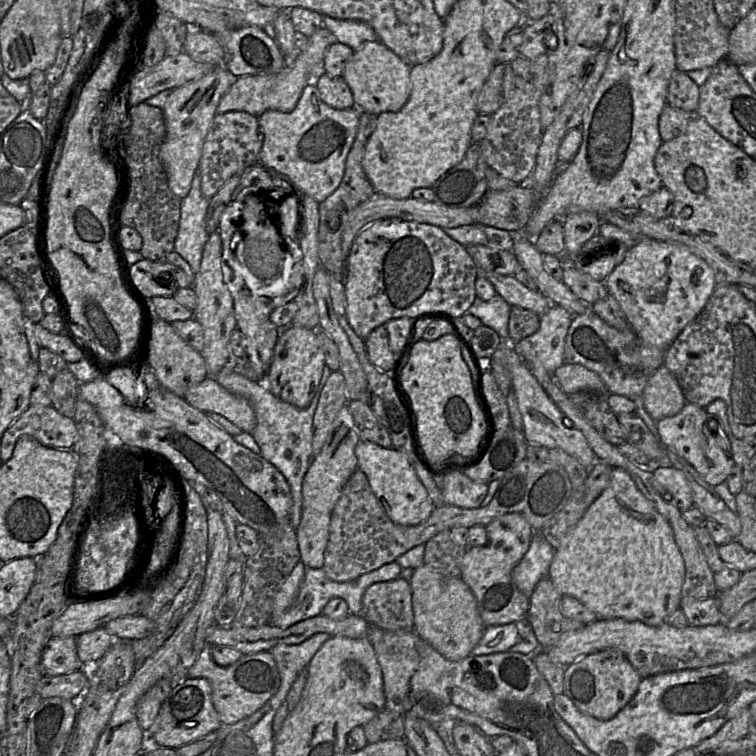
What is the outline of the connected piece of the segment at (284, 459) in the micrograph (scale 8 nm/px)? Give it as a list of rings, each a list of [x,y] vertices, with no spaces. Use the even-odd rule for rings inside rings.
[[[325,365],[317,391],[307,408],[300,409],[277,398],[263,382],[255,382],[235,372],[222,369],[215,377],[217,382],[229,392],[247,399],[256,415],[256,426],[251,433],[242,432],[234,440],[261,455],[284,476],[290,486],[292,506],[289,513],[291,526],[298,528],[301,519],[302,482],[312,461],[312,423],[314,413],[331,370]]]

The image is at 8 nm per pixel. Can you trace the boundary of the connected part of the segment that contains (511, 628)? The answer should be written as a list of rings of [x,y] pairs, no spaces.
[[[515,623],[488,626],[485,628],[481,640],[472,650],[471,655],[507,652],[522,640]]]

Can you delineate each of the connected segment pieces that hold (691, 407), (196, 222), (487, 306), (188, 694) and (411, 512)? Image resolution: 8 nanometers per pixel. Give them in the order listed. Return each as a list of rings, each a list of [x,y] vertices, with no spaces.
[[[687,402],[678,414],[657,421],[656,426],[661,444],[689,462],[706,483],[716,486],[726,480],[735,463],[730,444],[722,447],[708,429],[708,418],[705,408]]]
[[[198,166],[190,191],[181,202],[179,228],[174,244],[174,251],[190,264],[194,273],[200,270],[203,249],[209,237],[206,229],[209,203],[210,199],[201,192]]]
[[[499,294],[484,301],[475,298],[467,313],[477,317],[483,326],[492,328],[504,341],[510,341],[509,317],[511,305]]]
[[[185,677],[173,682],[173,688],[163,701],[152,727],[147,731],[156,746],[177,749],[206,734],[216,732],[221,724],[212,702],[212,687],[205,678]]]
[[[359,441],[354,453],[357,458],[358,469],[365,474],[373,494],[393,523],[402,526],[414,526],[422,523],[430,516],[434,506],[404,454],[393,448],[385,449],[367,441]]]

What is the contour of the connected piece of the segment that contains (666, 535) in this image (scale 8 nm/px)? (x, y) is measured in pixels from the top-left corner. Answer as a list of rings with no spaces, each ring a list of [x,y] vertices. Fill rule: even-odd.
[[[612,468],[608,486],[589,506],[576,525],[569,530],[561,545],[555,550],[549,567],[548,577],[563,596],[576,598],[594,612],[598,619],[620,618],[627,621],[639,621],[649,626],[658,626],[665,623],[667,617],[680,607],[682,600],[681,590],[685,578],[685,565],[680,550],[676,545],[672,528],[667,520],[656,510],[653,503],[642,494],[631,476],[624,469]]]

